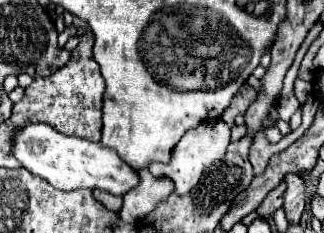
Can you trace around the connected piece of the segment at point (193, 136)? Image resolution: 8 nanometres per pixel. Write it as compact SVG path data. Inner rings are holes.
M209 120L199 124L197 128L189 130L173 148L171 160L169 164L151 164L149 172L153 176L167 176L175 182L175 192L177 194L189 194L189 190L193 190L193 186L197 186L197 182L201 180L201 174L205 174L205 170L209 166L213 166L225 156L225 148L229 146L229 126L225 126L225 122L221 120Z

